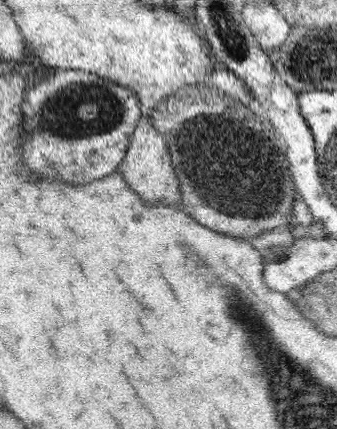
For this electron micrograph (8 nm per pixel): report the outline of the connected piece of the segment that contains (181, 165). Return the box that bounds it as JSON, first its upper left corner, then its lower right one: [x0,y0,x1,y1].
[148,83,297,239]

